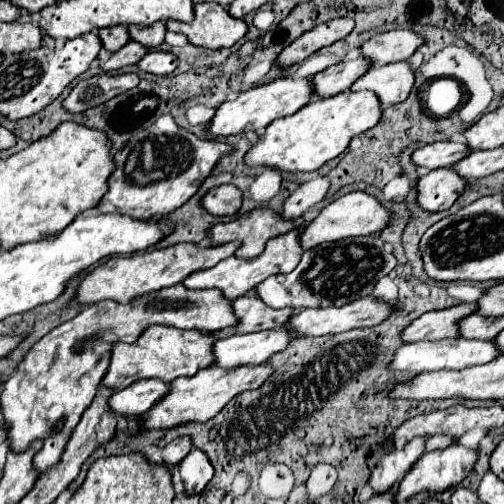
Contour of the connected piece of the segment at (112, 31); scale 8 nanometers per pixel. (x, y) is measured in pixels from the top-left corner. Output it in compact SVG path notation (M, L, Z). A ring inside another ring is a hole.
M111 26L107 30L99 30L99 38L103 42L103 48L113 50L113 52L131 40L127 34L127 26Z

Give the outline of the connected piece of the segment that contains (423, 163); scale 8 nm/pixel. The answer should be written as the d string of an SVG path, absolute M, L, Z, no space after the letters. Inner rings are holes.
M433 142L433 144L425 144L425 146L417 148L417 150L413 150L411 160L413 160L415 166L435 170L435 168L453 166L455 162L459 162L467 154L469 154L469 148L465 144Z

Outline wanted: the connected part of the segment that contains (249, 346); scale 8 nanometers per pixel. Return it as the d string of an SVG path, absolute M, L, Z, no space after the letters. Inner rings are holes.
M267 330L253 334L237 334L233 338L217 340L213 346L215 366L231 370L245 364L261 364L269 356L281 352L293 336L285 330Z

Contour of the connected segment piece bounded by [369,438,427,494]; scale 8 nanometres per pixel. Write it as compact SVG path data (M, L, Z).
M413 438L411 442L405 444L401 450L391 450L383 454L379 464L373 468L369 476L369 486L373 488L373 494L385 494L389 492L399 478L409 472L409 468L417 462L417 458L423 454L427 438Z

